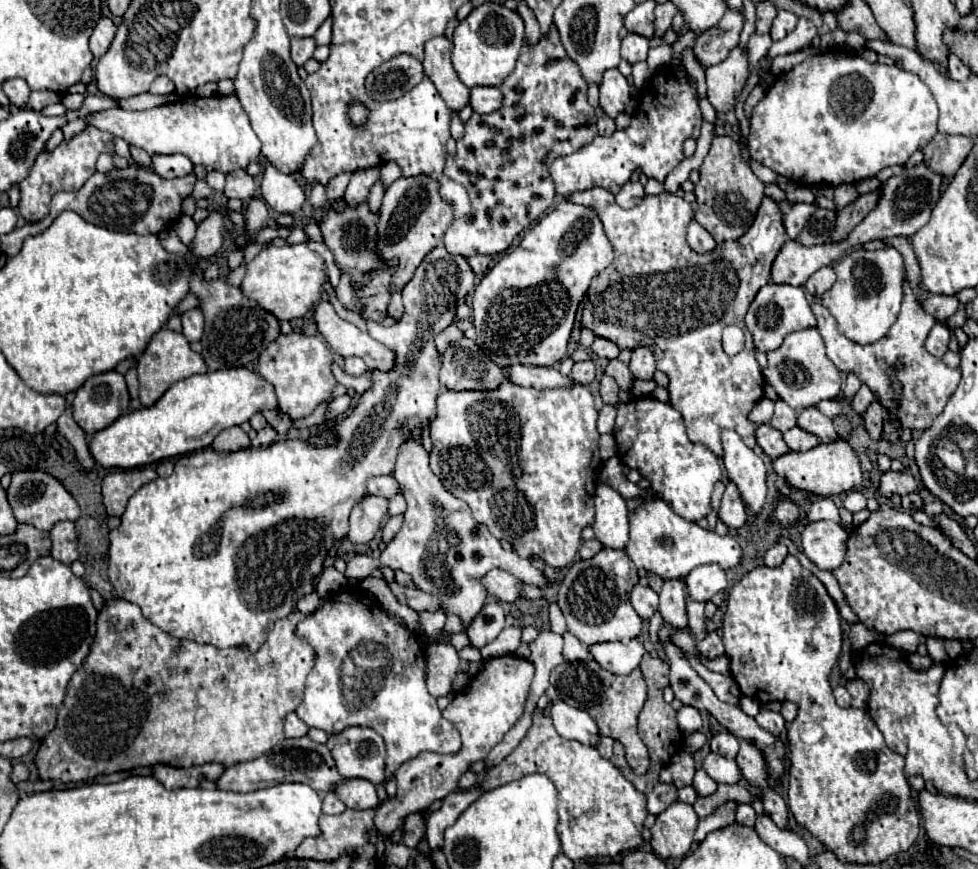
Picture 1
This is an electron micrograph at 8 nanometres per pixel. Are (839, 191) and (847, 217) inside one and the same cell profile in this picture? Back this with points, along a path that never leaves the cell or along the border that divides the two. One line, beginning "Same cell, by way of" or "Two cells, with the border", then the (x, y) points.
Two cells, with the border (837, 211), (842, 210), (850, 202), (854, 202), (861, 194)

